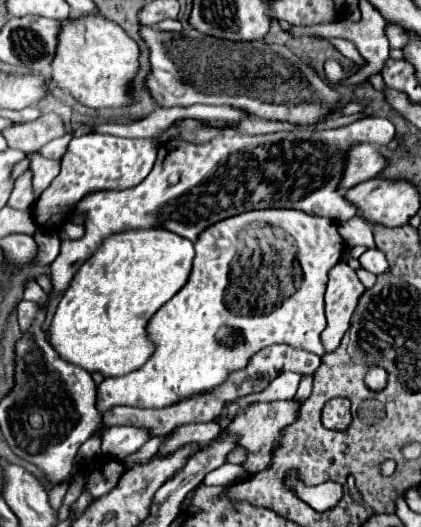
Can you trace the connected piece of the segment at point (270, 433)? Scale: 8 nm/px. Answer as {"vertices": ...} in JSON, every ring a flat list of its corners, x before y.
{"vertices":[[271,401,271,403,253,403,247,409,241,409,239,415,233,419,233,423,215,439,225,439,227,435,233,435,237,439,237,447,247,451,247,459,243,463,243,469,247,473,257,473,269,467,271,461,271,449,275,447,275,441,279,439,279,433,285,425,291,425,297,419,299,401]]}

